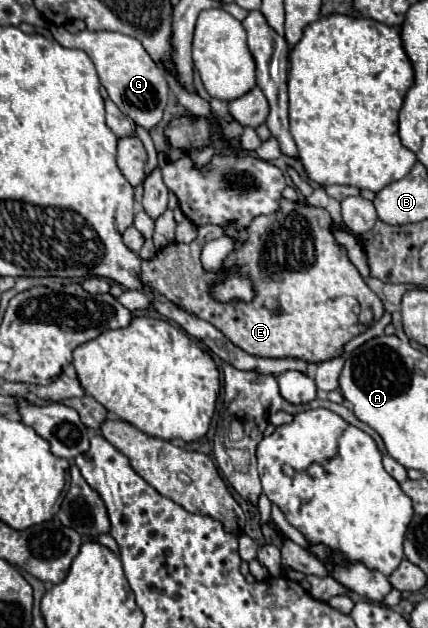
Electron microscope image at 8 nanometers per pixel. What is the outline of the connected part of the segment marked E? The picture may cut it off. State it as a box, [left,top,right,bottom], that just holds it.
[140,199,384,363]

